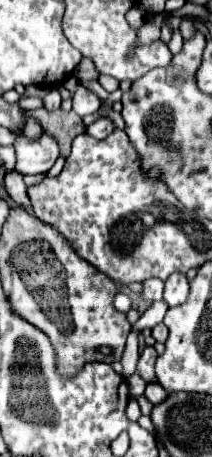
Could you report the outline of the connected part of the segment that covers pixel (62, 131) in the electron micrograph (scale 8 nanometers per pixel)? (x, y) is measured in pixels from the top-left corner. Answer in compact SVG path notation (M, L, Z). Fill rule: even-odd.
M40 108L40 110L32 110L32 112L26 112L26 118L28 116L34 116L40 124L42 124L42 130L46 130L50 136L54 136L60 144L60 156L68 156L70 154L70 146L72 146L72 140L82 134L86 130L82 118L78 114L72 112L64 112L64 110L46 110L46 108Z

